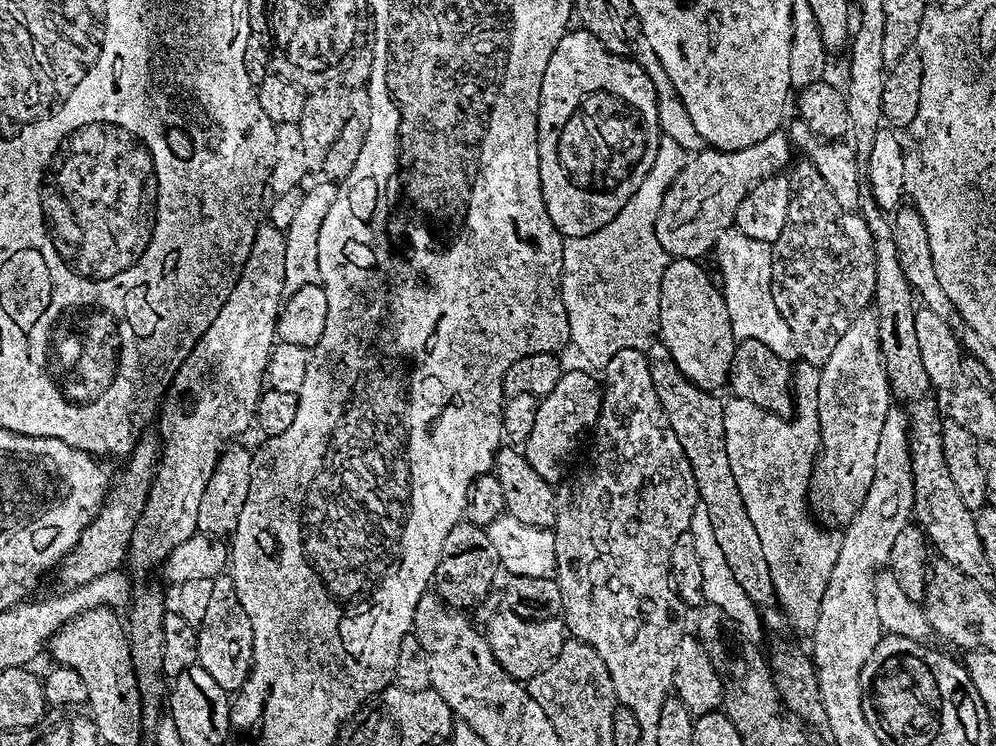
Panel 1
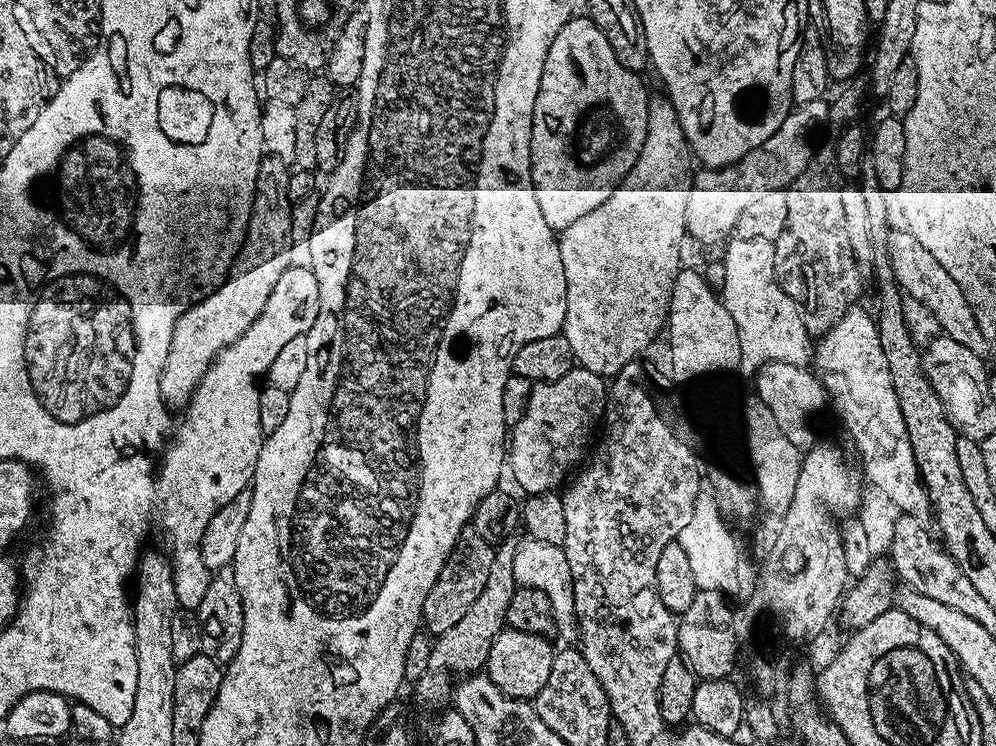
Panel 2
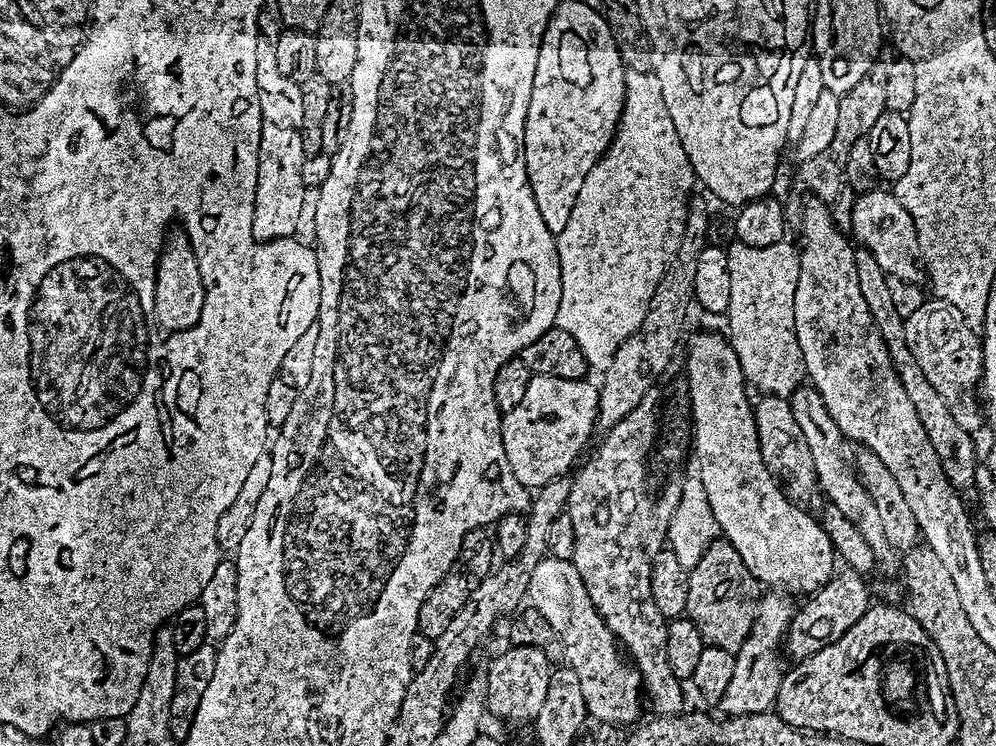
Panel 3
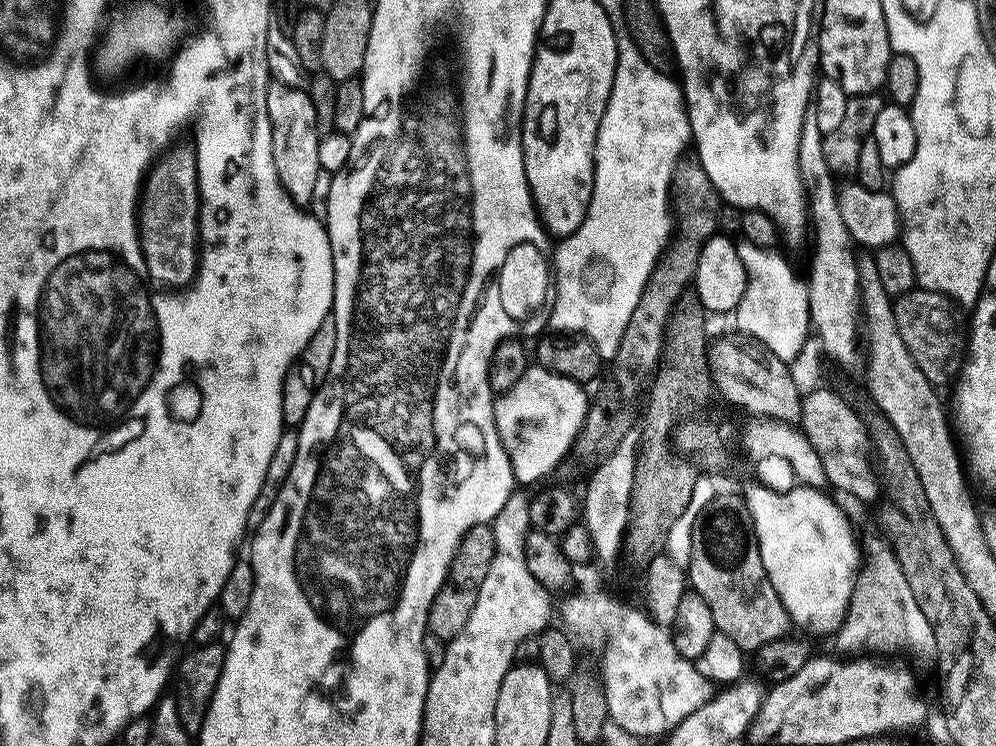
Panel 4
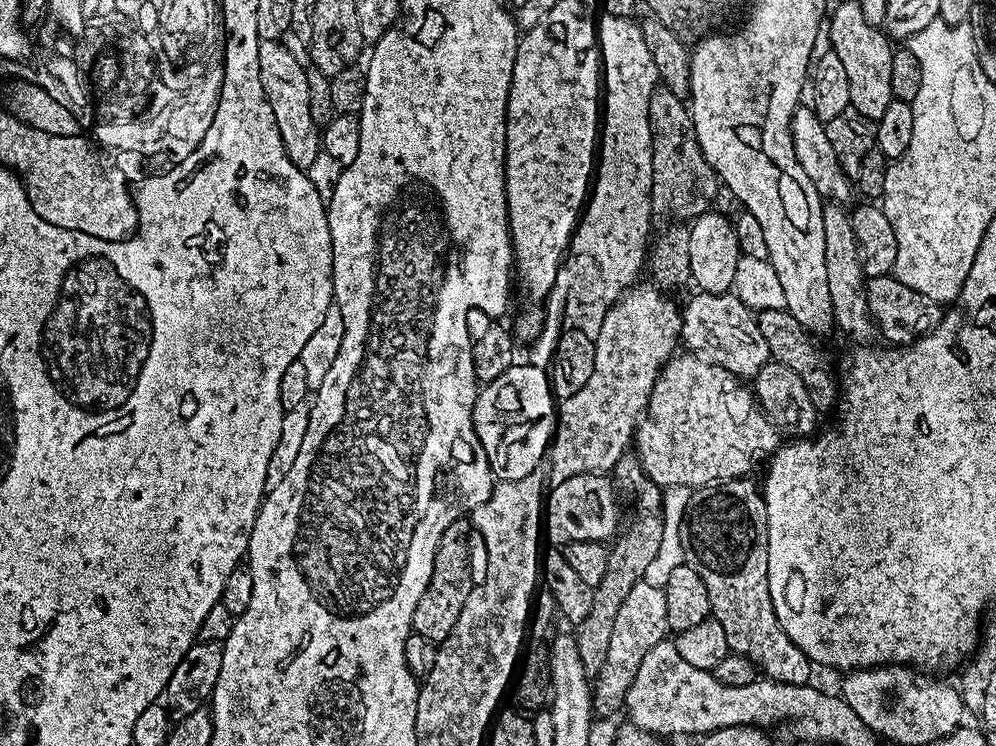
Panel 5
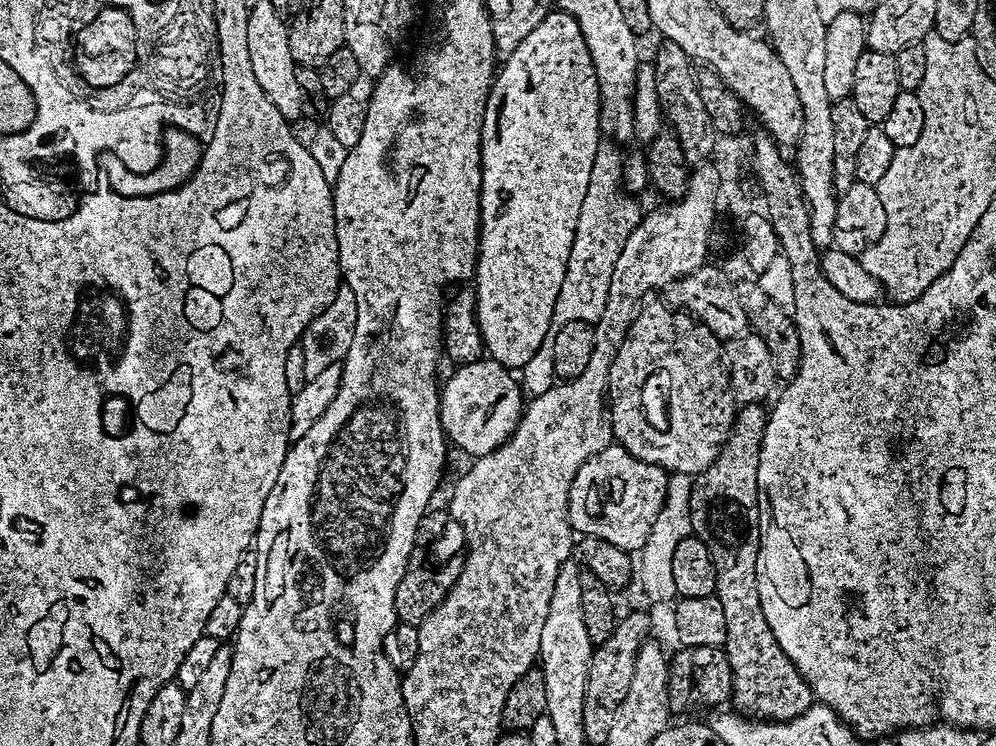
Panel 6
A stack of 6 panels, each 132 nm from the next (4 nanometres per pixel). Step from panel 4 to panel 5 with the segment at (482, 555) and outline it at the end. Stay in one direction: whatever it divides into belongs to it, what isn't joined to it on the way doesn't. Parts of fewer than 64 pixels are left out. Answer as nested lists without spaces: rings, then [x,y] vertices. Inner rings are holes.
[[[463,519],[455,520],[450,526],[446,526],[436,546],[434,568],[428,581],[428,588],[414,606],[412,631],[415,635],[439,642],[452,633],[454,622],[458,622],[458,614],[462,614],[462,606],[474,587],[472,560],[468,557],[468,532],[470,533],[469,525]]]

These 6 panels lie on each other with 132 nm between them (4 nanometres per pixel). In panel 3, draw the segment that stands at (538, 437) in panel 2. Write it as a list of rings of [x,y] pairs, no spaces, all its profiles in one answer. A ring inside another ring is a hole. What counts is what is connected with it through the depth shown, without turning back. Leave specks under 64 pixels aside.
[[[532,376],[522,402],[514,410],[503,413],[500,433],[506,462],[510,462],[514,478],[518,478],[525,489],[539,490],[544,484],[573,471],[572,463],[594,435],[599,410],[597,385],[588,383],[587,379]]]

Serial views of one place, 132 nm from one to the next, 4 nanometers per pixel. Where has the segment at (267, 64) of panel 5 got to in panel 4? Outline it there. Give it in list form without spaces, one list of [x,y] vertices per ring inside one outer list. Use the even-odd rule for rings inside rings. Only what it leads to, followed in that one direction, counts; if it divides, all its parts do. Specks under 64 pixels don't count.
[[[273,79],[271,89],[266,98],[266,110],[272,127],[272,157],[284,188],[296,202],[302,206],[311,201],[314,182],[322,171],[319,164],[319,142],[322,133],[316,126],[314,102],[303,87],[295,88],[292,84],[284,85],[282,81]]]

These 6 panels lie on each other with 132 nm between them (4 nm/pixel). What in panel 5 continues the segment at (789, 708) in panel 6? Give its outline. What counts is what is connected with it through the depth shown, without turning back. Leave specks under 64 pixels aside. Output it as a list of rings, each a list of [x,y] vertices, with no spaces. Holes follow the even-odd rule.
[[[752,478],[726,480],[722,484],[711,485],[701,496],[704,497],[693,506],[692,517],[688,520],[688,532],[692,535],[690,544],[692,548],[696,547],[701,560],[699,563],[708,571],[706,579],[712,595],[714,618],[722,622],[726,630],[729,649],[750,658],[767,679],[783,684],[807,685],[811,681],[808,679],[812,676],[814,665],[806,653],[790,639],[786,630],[782,630],[768,585],[768,515],[761,485],[755,484]]]

